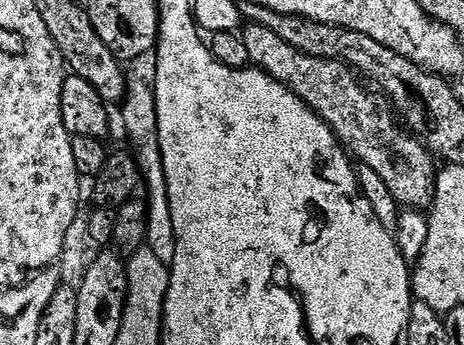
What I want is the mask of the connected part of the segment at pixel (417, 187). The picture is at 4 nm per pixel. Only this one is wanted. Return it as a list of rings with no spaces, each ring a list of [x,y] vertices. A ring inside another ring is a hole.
[[[249,24],[242,29],[241,35],[251,55],[251,64],[268,72],[290,92],[296,92],[328,124],[338,129],[344,137],[347,135],[351,139],[350,147],[353,152],[355,147],[354,155],[359,155],[366,167],[377,170],[377,174],[385,178],[385,186],[389,186],[396,203],[406,209],[430,209],[431,202],[435,199],[437,167],[435,168],[434,162],[431,161],[432,153],[429,148],[427,153],[427,148],[423,145],[426,143],[408,134],[402,127],[394,128],[391,125],[392,117],[387,117],[382,106],[374,104],[355,85],[356,73],[346,64],[339,60],[322,60],[289,46],[289,42],[280,38],[274,27],[271,29],[263,24]],[[322,88],[331,89],[322,92]]]

